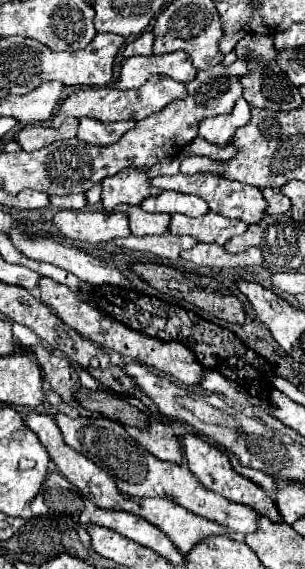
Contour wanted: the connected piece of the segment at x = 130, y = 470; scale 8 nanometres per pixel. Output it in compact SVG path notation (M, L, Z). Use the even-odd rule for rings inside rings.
M57 413L55 421L63 433L63 439L69 447L73 447L75 451L87 455L93 463L97 463L105 473L109 473L117 485L117 489L129 497L165 497L175 501L177 505L185 507L187 511L207 517L239 535L249 535L255 533L257 527L257 519L259 515L255 513L255 509L245 507L241 503L231 503L229 499L205 489L195 477L193 473L187 469L185 463L177 465L177 463L169 463L169 461L161 461L155 455L151 455L149 451L141 449L139 445L135 445L135 441L131 441L131 435L125 431L125 427L117 421L111 421L107 417L77 417L71 419L65 413Z

